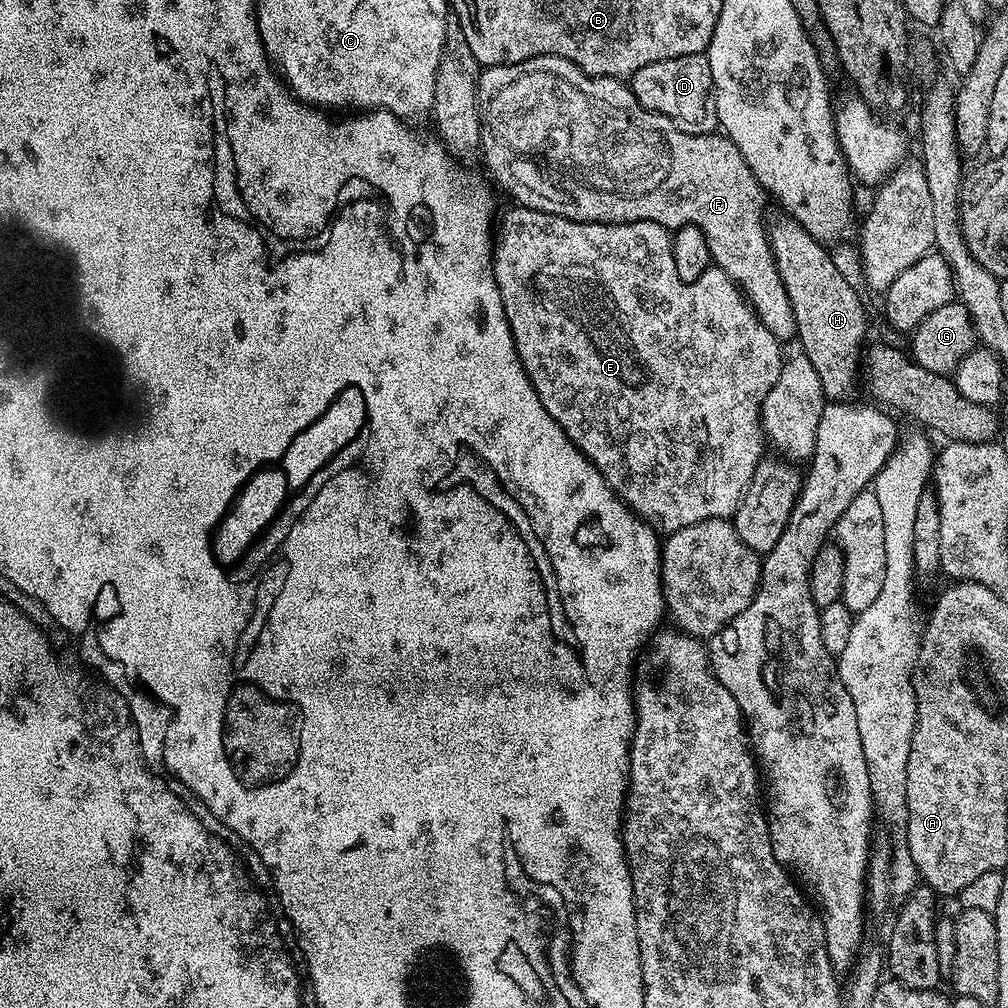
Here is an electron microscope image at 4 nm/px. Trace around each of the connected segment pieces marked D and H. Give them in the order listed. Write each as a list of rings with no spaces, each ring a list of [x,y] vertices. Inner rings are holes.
[[[707,55],[666,58],[662,62],[650,62],[650,66],[642,66],[642,70],[631,76],[630,87],[634,98],[638,98],[643,108],[670,118],[678,126],[678,130],[686,134],[707,136],[717,131],[720,119]]]
[[[783,218],[776,225],[771,225],[768,234],[768,245],[772,247],[772,257],[778,266],[782,286],[788,295],[790,306],[794,310],[796,336],[800,340],[799,351],[818,370],[818,382],[822,382],[825,397],[832,402],[844,402],[856,392],[858,377],[862,372],[862,353],[865,351],[864,339],[868,336],[868,312],[856,293],[856,288],[840,273],[838,265],[832,261],[821,241],[814,239],[797,220]]]

